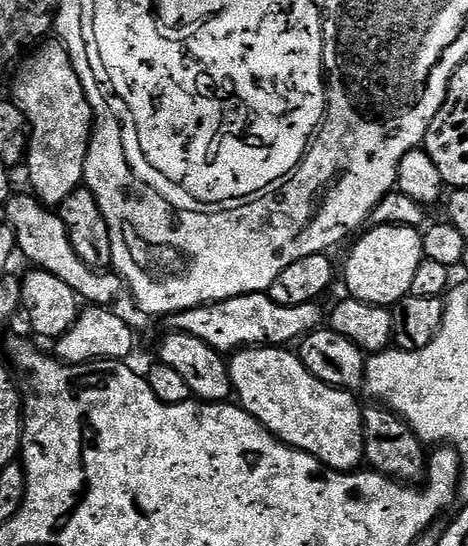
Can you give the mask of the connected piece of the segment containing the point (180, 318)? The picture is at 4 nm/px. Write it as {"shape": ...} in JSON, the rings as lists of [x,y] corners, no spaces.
{"shape":[[[267,292],[242,294],[224,302],[209,302],[205,306],[182,310],[170,315],[169,322],[174,333],[197,336],[197,340],[205,340],[205,344],[220,352],[234,352],[249,346],[268,344],[283,348],[291,344],[287,342],[294,343],[324,325],[325,310],[319,305],[318,301],[313,301],[300,306],[286,306],[274,302]]]}

